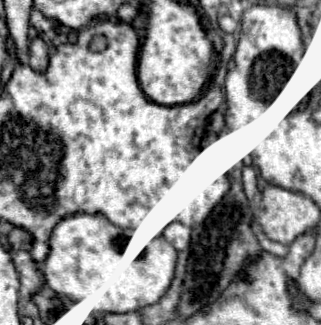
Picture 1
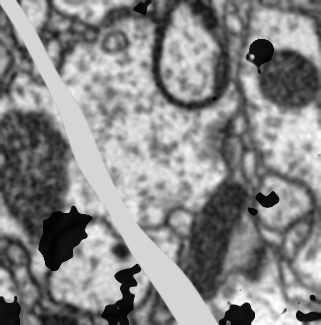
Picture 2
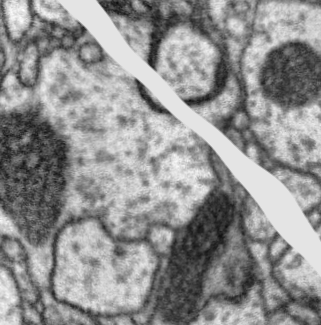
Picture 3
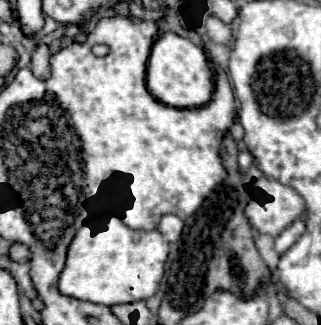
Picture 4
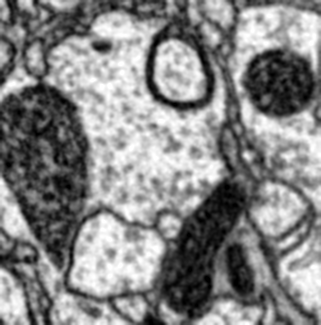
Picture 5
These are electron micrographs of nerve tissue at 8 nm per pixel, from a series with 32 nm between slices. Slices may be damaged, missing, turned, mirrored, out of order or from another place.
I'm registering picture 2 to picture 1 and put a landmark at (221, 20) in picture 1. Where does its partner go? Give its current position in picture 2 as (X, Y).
(230, 17)

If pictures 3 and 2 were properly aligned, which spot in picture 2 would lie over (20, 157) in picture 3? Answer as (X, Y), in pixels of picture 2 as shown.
(32, 156)

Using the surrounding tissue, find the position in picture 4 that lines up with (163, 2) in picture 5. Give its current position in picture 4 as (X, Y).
(162, 4)

